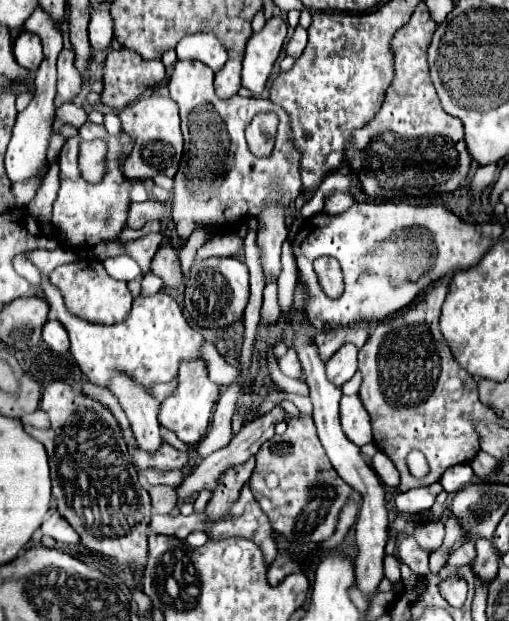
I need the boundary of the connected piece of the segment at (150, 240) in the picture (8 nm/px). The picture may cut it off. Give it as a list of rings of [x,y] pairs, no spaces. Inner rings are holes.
[[[147,233],[147,235],[139,237],[139,239],[121,243],[121,246],[125,250],[124,254],[131,255],[139,263],[141,271],[147,273],[149,271],[149,263],[153,259],[155,251],[159,249],[161,241],[163,241],[161,233]]]

